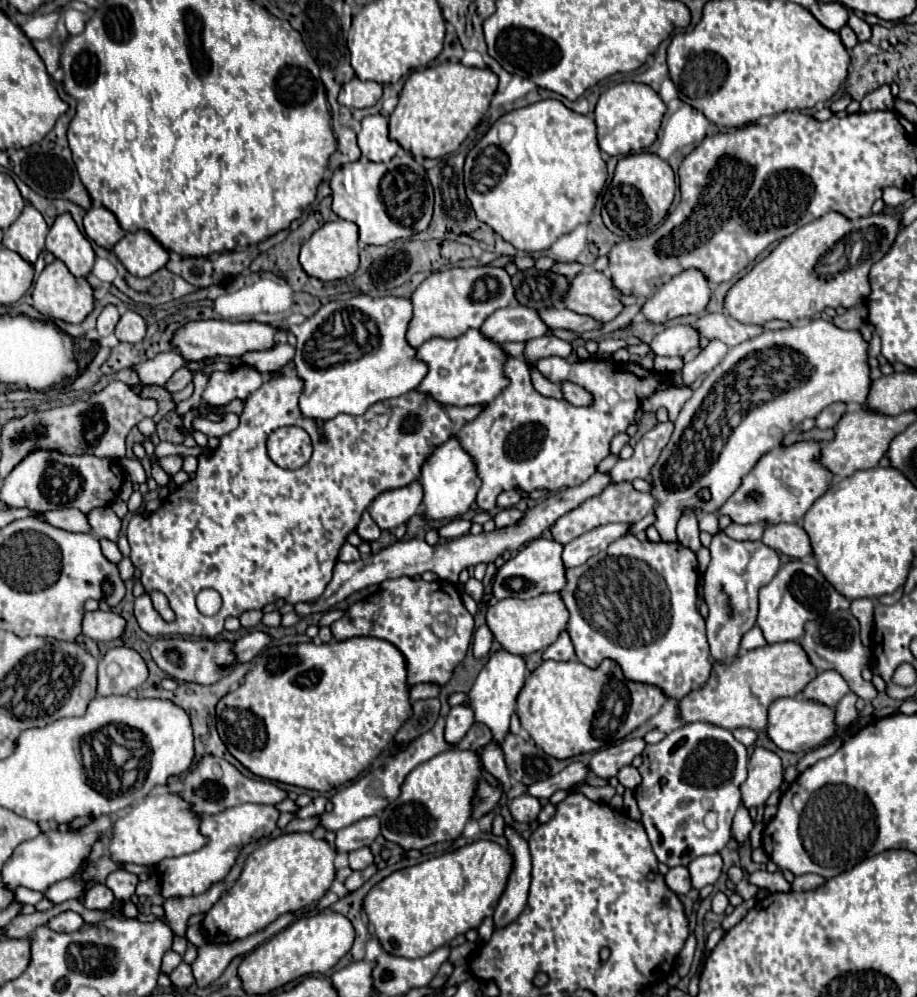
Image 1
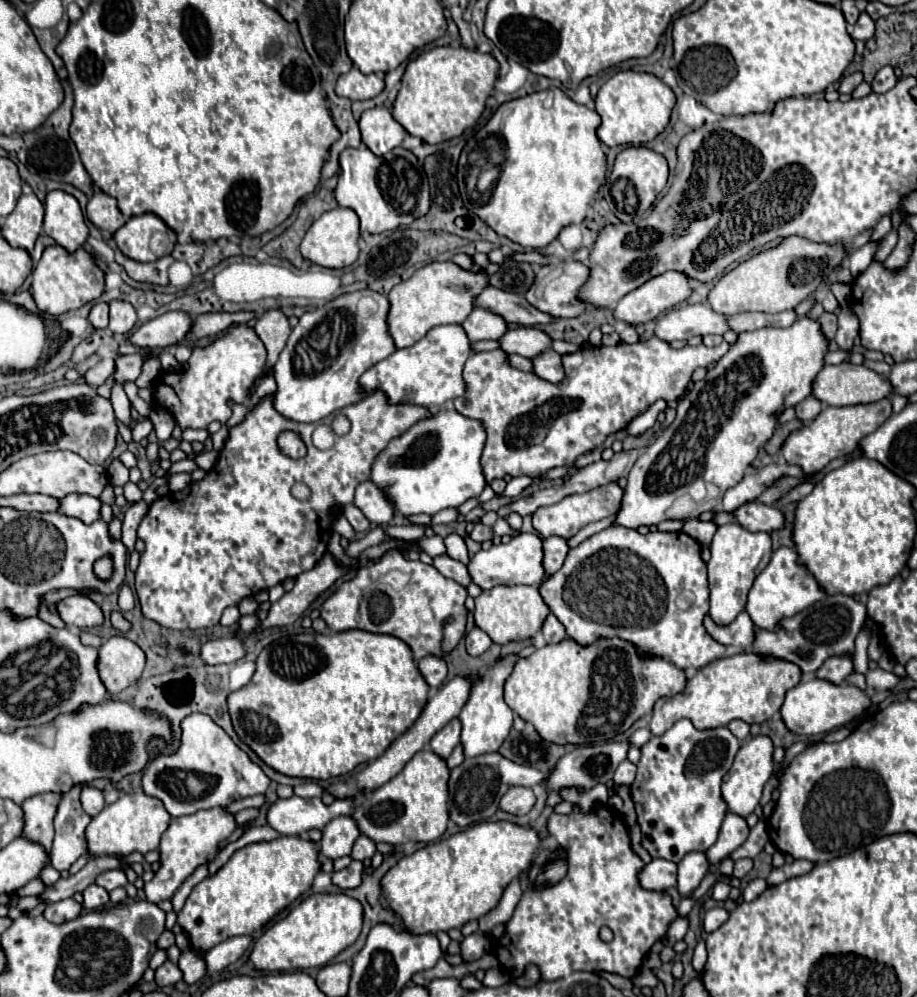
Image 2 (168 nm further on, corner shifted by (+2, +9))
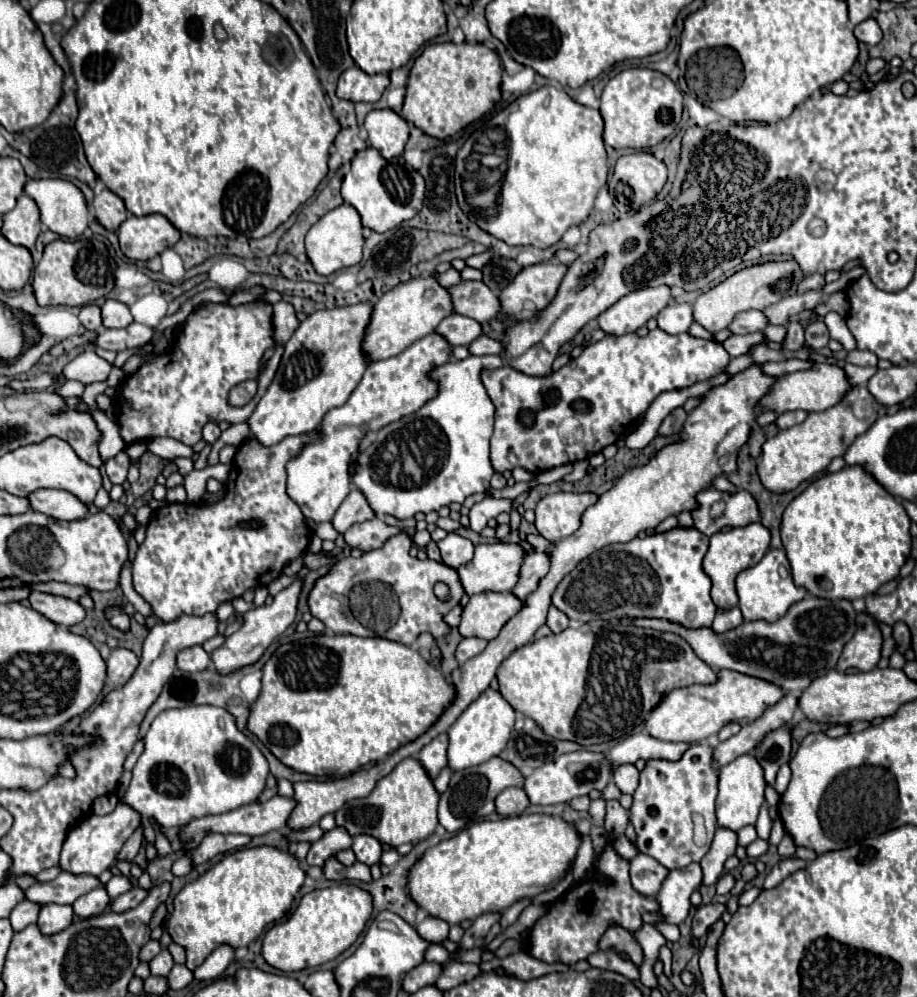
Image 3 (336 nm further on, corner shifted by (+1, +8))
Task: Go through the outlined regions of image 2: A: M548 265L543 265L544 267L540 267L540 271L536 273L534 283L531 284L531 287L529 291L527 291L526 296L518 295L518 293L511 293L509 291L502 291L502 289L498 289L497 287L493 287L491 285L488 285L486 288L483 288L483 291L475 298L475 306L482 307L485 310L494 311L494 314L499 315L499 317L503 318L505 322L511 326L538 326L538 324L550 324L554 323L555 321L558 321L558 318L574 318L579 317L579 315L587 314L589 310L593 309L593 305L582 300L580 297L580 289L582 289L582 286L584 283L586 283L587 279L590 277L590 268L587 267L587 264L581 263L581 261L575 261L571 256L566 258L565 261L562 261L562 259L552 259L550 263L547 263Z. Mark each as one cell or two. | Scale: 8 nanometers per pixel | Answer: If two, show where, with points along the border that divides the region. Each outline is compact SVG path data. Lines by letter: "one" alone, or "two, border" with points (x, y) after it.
A: two, border (525, 296), (533, 306), (557, 318)

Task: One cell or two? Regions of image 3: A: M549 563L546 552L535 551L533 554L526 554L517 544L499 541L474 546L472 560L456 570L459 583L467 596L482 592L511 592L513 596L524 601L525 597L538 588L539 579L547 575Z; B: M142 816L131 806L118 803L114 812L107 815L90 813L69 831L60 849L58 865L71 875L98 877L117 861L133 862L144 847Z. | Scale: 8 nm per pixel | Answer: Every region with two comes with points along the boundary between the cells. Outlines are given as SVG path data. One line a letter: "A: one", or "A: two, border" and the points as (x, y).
A: two, border (526, 554), (522, 558), (518, 570), (517, 582), (510, 591)
B: two, border (141, 822), (124, 841), (118, 852), (117, 860)

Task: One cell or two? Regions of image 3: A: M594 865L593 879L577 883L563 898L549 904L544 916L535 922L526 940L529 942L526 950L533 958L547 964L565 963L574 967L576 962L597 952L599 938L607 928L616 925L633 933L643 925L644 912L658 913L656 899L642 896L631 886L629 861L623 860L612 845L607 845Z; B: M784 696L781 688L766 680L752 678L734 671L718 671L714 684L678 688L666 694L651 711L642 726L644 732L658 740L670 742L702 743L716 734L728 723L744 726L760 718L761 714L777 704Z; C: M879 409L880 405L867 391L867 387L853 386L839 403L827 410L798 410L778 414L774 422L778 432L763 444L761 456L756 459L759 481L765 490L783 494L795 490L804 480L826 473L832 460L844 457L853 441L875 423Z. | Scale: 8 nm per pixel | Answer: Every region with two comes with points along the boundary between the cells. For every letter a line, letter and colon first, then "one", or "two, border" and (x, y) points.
A: one
B: one
C: two, border (808, 412), (799, 423), (778, 429)

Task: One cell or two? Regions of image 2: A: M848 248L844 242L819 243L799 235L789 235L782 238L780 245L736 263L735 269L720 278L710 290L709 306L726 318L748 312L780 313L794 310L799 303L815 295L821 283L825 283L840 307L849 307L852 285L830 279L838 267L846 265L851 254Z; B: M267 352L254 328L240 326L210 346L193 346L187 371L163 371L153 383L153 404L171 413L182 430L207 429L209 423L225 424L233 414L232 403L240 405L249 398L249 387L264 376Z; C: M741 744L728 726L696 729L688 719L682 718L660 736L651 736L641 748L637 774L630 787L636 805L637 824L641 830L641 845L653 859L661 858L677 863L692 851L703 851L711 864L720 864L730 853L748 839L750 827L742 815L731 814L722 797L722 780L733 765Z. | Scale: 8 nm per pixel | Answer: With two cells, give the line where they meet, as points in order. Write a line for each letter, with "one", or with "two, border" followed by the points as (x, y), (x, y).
A: one
B: one
C: two, border (728, 811), (719, 827), (717, 838), (705, 852)

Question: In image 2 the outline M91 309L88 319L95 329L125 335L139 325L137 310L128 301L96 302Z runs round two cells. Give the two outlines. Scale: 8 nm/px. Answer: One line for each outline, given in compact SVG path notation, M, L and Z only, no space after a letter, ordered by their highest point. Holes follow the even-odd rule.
M114 300L109 303L107 331L114 334L131 334L139 325L136 308L128 301Z
M94 303L89 313L89 322L95 329L107 331L109 324L109 303Z

